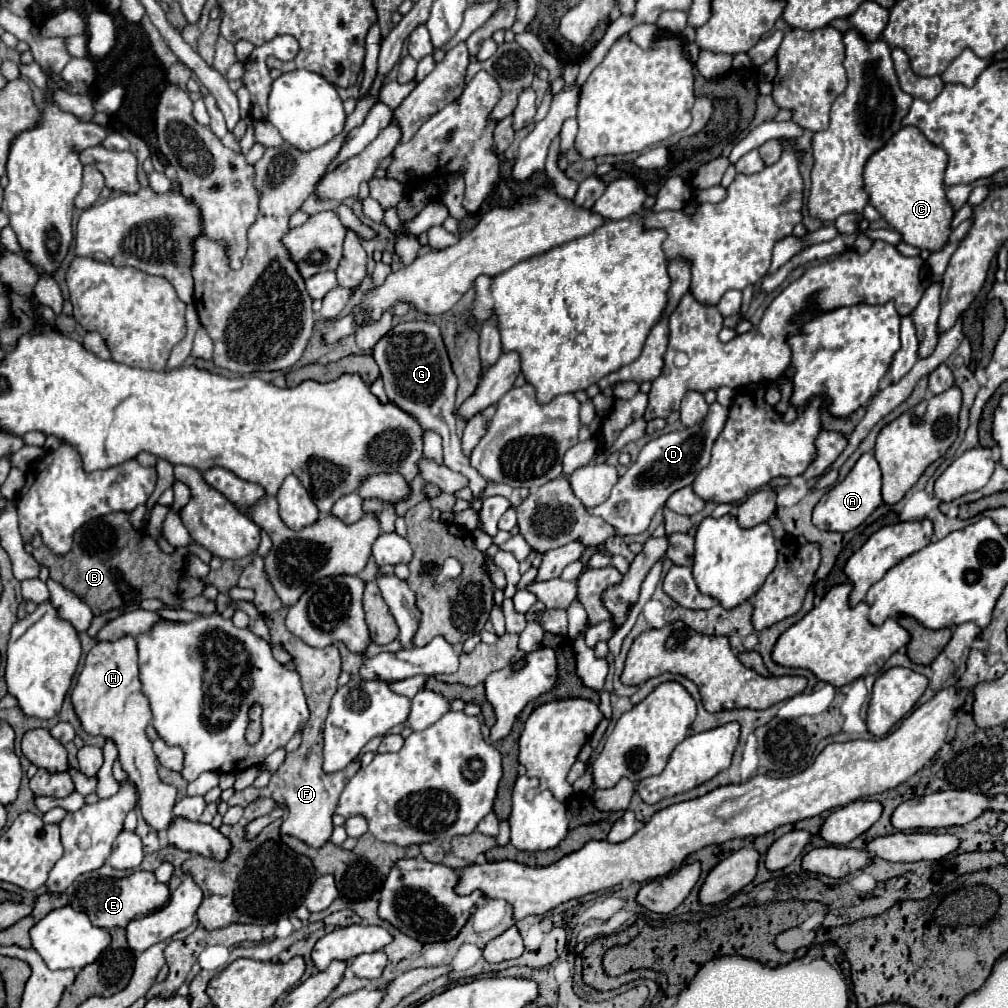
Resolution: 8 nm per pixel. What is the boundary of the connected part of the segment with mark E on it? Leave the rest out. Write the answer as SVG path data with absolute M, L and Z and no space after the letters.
M134 872L132 876L114 880L114 878L88 878L84 882L78 884L70 906L74 910L82 910L88 914L90 922L94 926L100 928L126 928L126 924L136 918L138 914L146 914L146 912L154 912L156 908L164 906L164 902L168 902L170 898L170 890L166 884L158 882L156 876L152 872Z

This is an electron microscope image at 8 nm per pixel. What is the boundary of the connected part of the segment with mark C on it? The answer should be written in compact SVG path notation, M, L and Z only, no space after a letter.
M904 126L868 160L864 168L864 184L870 194L870 204L894 230L902 234L906 244L920 250L940 252L952 232L950 222L954 218L954 208L946 198L946 164L948 156L940 146L928 142L918 128Z

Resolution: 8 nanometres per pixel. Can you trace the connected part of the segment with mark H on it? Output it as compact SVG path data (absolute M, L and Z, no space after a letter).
M124 636L114 642L98 642L88 652L76 688L72 690L72 704L88 734L100 734L116 742L122 768L138 788L142 816L148 826L156 832L168 830L174 820L172 808L176 804L176 788L166 786L156 772L156 754L146 736L146 726L152 720L152 712L146 696L140 690L138 652L132 636Z

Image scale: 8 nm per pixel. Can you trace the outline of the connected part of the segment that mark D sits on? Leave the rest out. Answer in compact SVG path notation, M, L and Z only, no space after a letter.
M714 402L714 404L710 404L708 414L702 422L650 440L638 454L636 462L630 464L628 472L622 478L618 478L616 486L612 488L610 498L606 502L598 504L596 508L592 508L590 512L594 516L604 518L608 524L612 524L616 528L618 536L644 532L648 528L652 516L656 514L658 508L664 506L668 496L672 492L692 484L696 474L704 466L708 466L712 446L714 446L716 438L720 436L720 430L724 428L726 420L728 420L728 408Z

